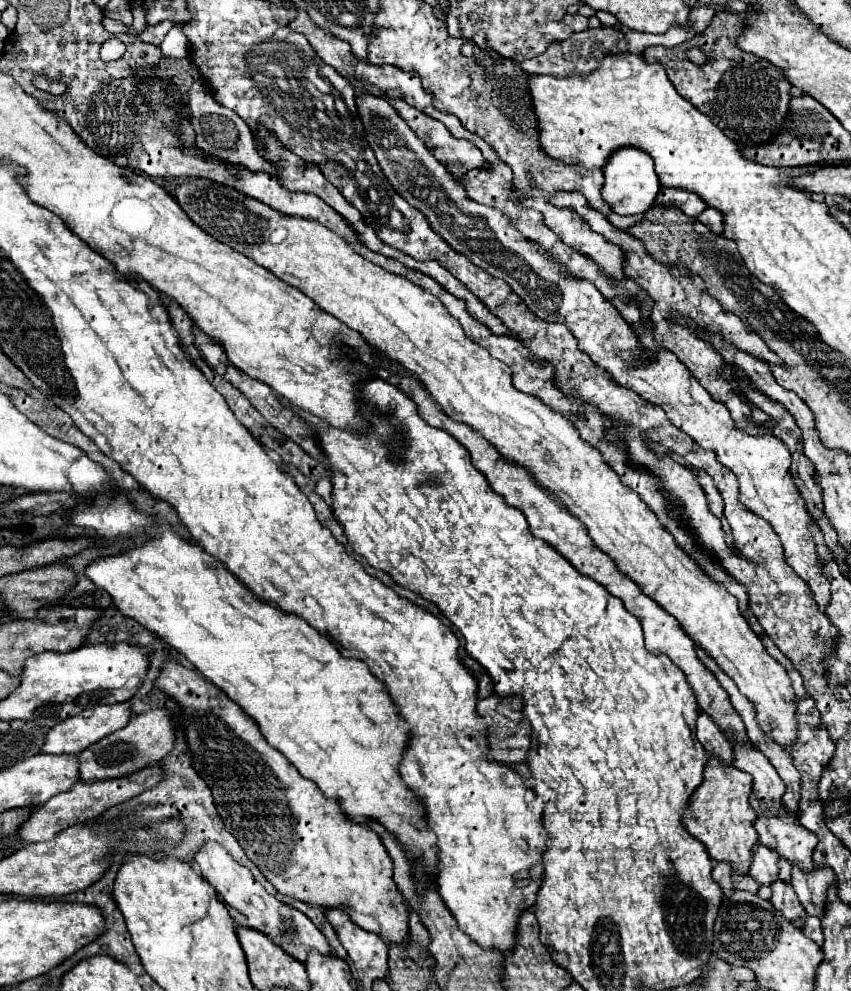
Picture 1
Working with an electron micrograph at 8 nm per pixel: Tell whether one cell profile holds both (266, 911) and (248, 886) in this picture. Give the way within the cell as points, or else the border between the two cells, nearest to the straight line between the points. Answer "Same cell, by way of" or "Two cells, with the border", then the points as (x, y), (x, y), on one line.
Same cell, by way of (270, 910), (265, 895)

